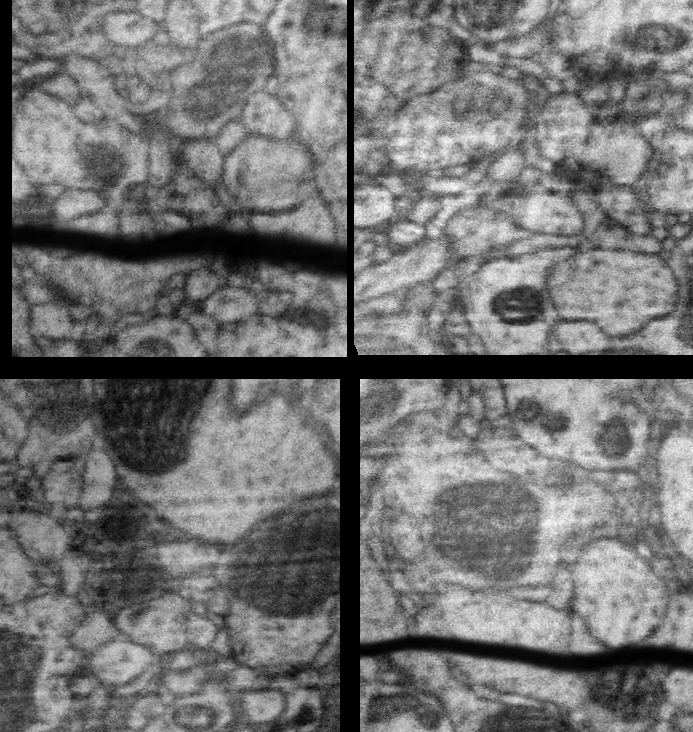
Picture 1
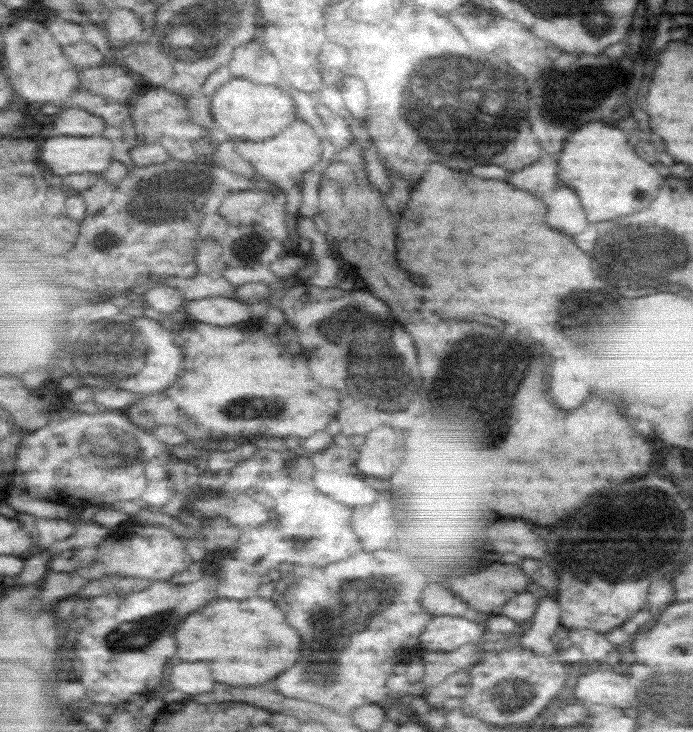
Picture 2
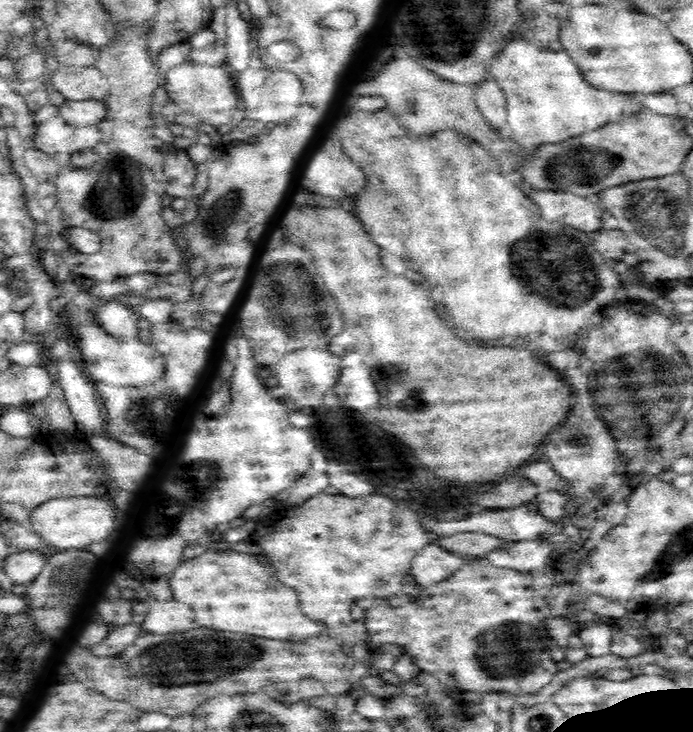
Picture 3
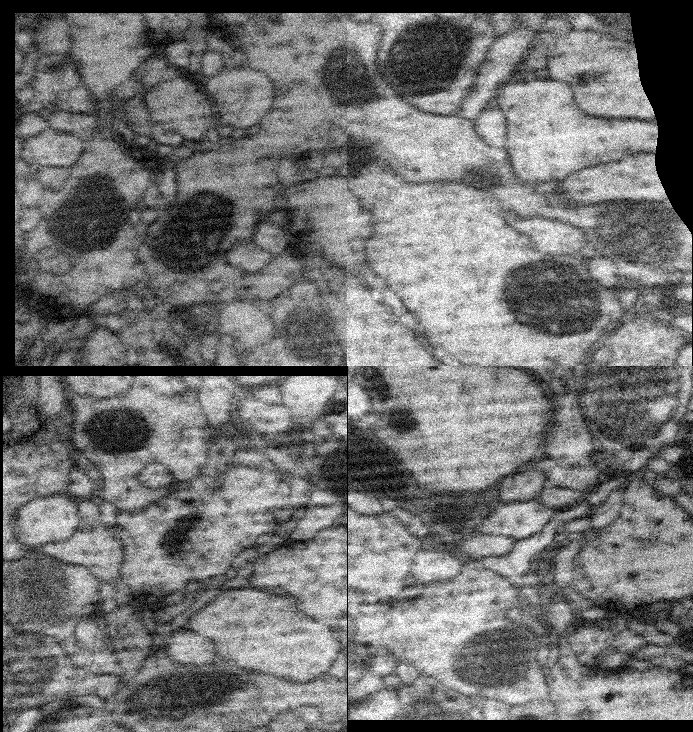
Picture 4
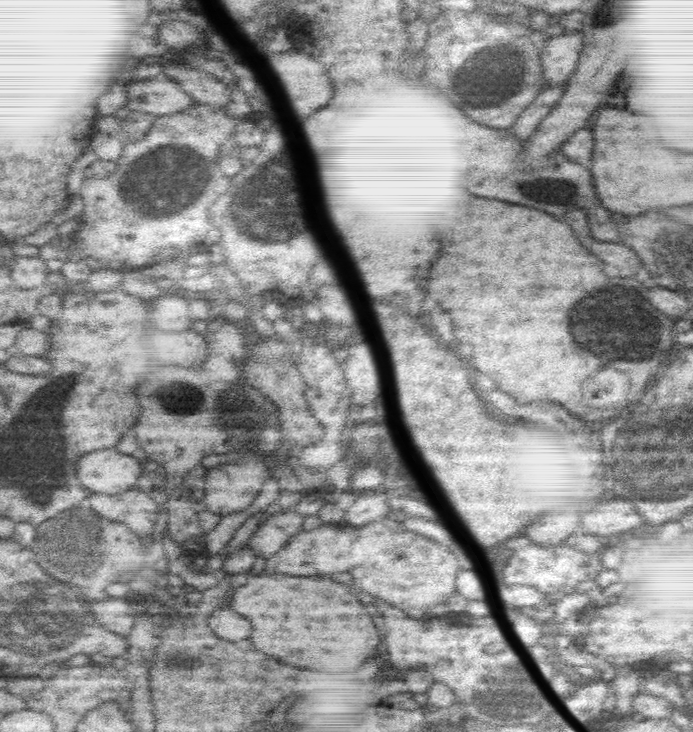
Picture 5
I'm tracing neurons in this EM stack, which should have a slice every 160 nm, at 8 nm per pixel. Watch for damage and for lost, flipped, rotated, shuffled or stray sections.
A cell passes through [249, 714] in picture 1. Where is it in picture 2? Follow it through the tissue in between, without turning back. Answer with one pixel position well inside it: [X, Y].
[593, 687]

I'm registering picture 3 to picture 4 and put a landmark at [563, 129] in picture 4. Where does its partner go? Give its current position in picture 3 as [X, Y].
[573, 102]

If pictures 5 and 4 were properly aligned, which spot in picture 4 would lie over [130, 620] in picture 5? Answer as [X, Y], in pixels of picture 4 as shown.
[109, 658]

